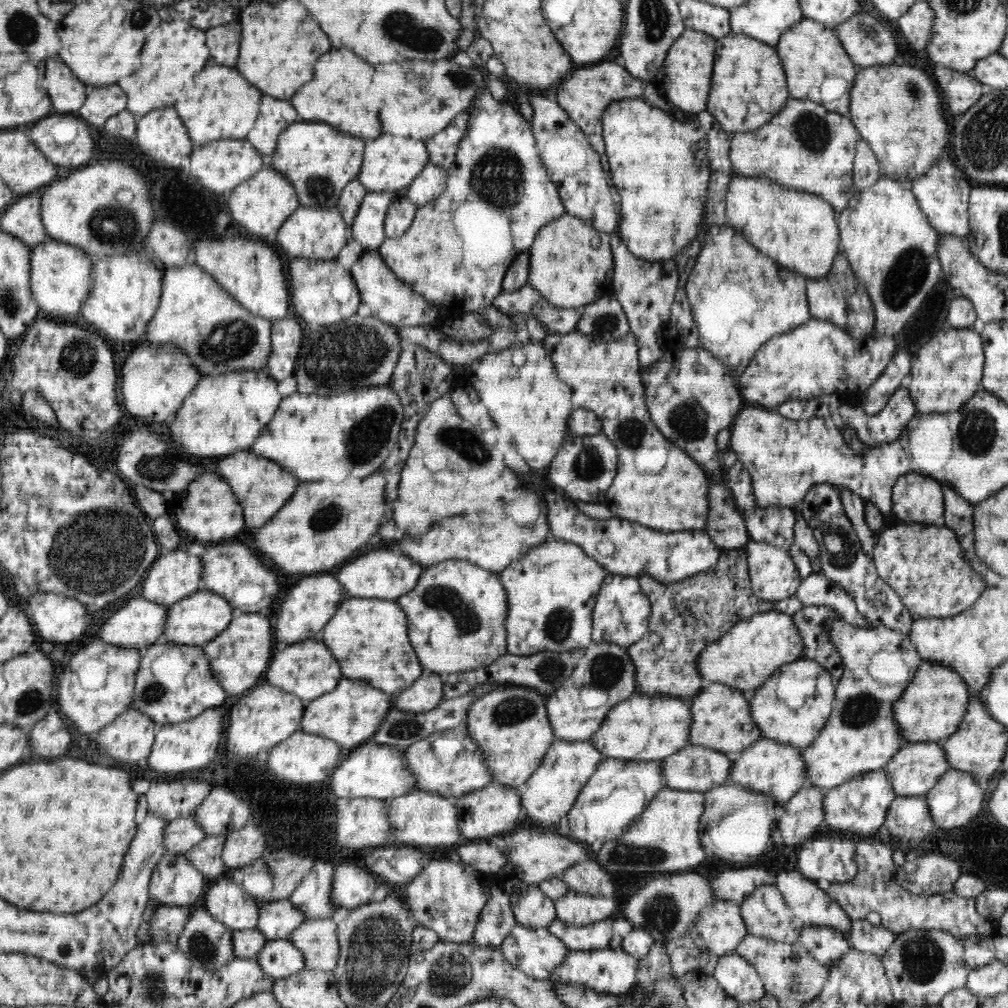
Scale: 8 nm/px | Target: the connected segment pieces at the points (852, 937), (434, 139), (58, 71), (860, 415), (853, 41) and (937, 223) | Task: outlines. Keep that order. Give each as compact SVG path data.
M866 919L852 921L850 933L846 934L852 948L865 952L882 954L892 944L892 935L883 927L873 926Z
M468 111L455 116L442 132L425 140L429 162L445 169L455 161L456 151L467 129Z
M46 60L44 64L46 64L46 72L44 72L42 88L48 92L54 110L58 114L77 112L86 100L88 86L70 72L64 61Z
M904 385L895 390L886 406L874 416L868 416L862 406L841 405L842 432L852 430L866 447L876 447L891 443L904 434L910 422L918 414L909 390Z
M854 13L834 29L858 68L892 64L898 54L892 32L868 13Z
M936 159L922 176L908 180L906 183L911 187L929 223L938 230L939 234L948 233L960 237L965 242L968 241L970 229L967 208L972 185L954 163Z

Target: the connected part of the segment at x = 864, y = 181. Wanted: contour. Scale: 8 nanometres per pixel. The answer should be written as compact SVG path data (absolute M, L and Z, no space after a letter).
M862 140L856 144L855 161L853 164L853 179L858 190L874 186L882 178L880 175L880 161L874 154L872 147Z

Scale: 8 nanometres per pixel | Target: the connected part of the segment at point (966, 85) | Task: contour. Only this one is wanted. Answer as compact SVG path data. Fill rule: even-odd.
M936 63L934 80L944 96L951 118L963 115L982 96L982 85L972 74L964 73Z

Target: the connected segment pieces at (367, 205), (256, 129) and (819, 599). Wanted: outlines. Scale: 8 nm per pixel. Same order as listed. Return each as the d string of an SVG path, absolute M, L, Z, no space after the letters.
M367 191L353 223L348 228L349 236L366 250L376 253L386 237L384 221L388 207L397 196L388 191Z
M263 94L259 102L255 125L247 134L246 140L267 158L274 152L283 130L299 121L298 112L289 99L280 100Z
M821 573L803 578L795 592L803 606L826 606L837 610L842 618L855 627L871 628L870 622L858 611L854 599Z

